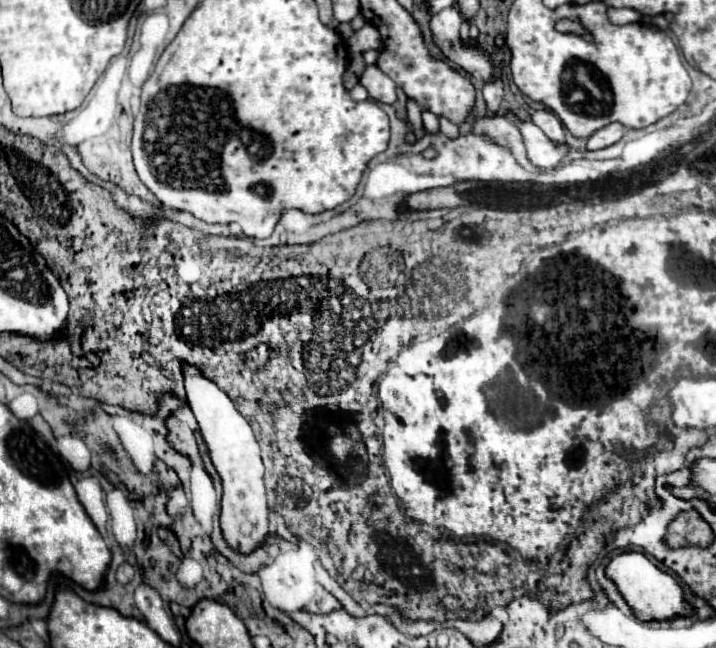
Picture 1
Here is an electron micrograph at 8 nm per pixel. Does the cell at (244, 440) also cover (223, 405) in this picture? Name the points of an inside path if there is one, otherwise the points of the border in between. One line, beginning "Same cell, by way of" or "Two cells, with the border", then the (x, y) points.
Same cell, by way of (225, 425)

